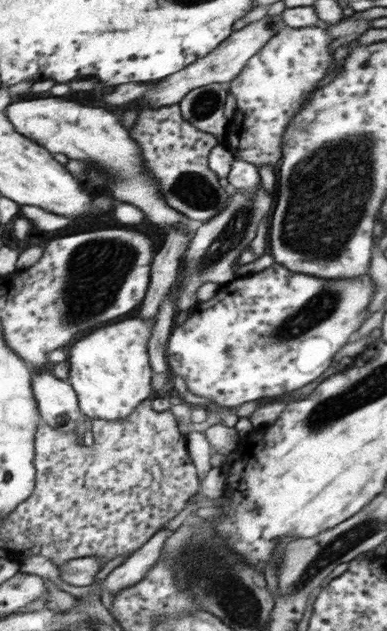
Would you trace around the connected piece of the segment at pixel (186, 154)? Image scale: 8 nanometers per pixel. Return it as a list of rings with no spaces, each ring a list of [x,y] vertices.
[[[177,103],[169,107],[145,107],[139,113],[138,123],[129,131],[143,148],[147,170],[161,182],[166,201],[179,212],[202,223],[227,209],[233,191],[221,185],[219,174],[211,169],[209,163],[212,149],[224,143],[222,137],[187,122]]]

